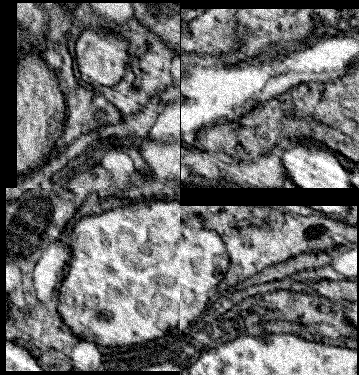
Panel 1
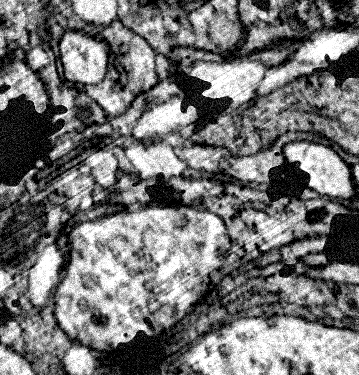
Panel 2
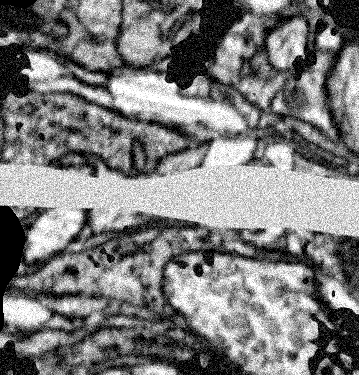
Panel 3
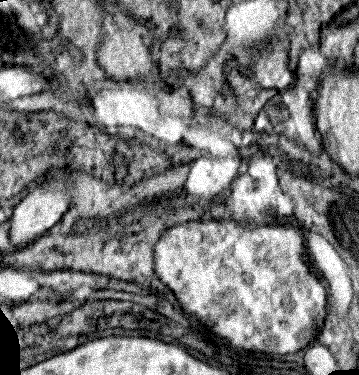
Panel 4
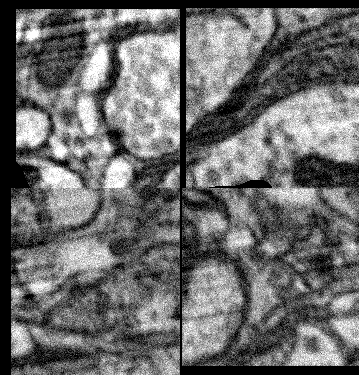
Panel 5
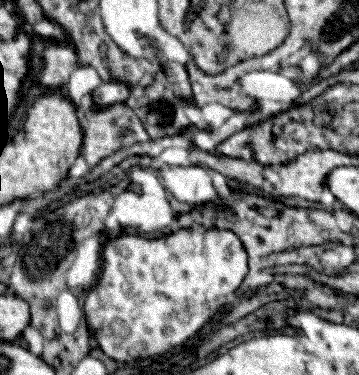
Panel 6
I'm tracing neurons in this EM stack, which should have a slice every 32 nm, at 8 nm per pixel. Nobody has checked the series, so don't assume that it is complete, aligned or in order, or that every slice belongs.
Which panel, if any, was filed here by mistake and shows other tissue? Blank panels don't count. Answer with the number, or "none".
none

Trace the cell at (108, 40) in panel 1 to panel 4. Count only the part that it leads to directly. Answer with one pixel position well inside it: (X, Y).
(271, 72)

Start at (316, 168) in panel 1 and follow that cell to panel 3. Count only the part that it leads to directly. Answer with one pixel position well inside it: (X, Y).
(57, 226)

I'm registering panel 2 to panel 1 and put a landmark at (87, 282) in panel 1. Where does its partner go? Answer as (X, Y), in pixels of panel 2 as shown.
(81, 286)

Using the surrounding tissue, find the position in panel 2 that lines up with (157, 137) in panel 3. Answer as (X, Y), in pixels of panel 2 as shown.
(221, 131)

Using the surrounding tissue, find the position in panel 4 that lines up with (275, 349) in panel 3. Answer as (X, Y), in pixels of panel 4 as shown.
(264, 319)

